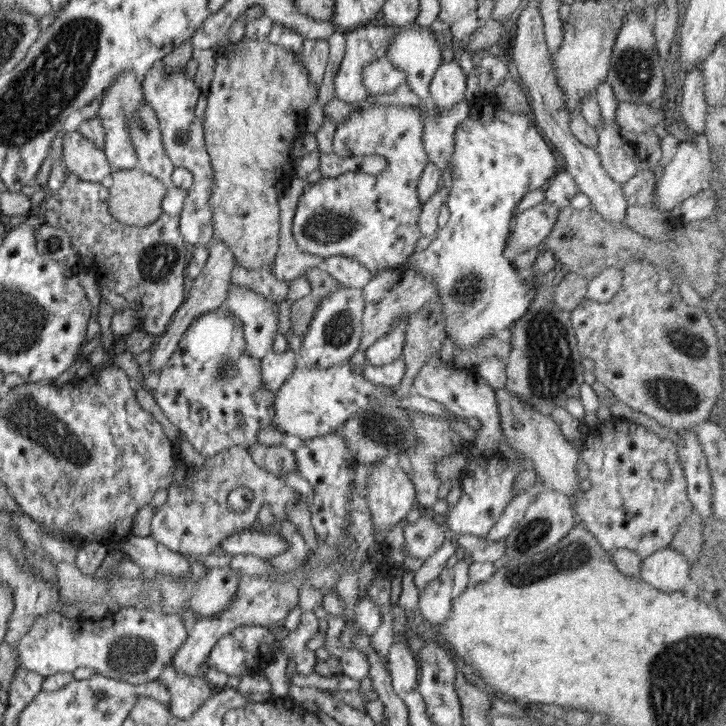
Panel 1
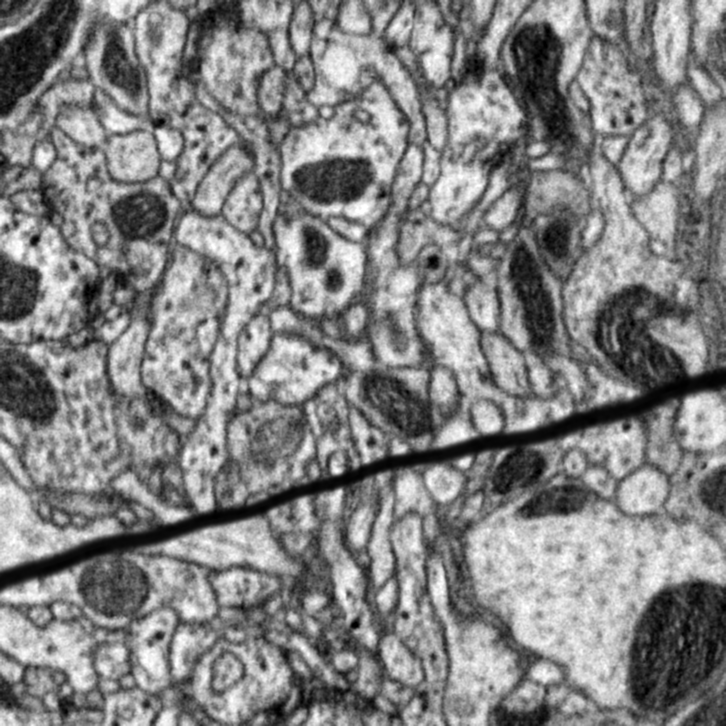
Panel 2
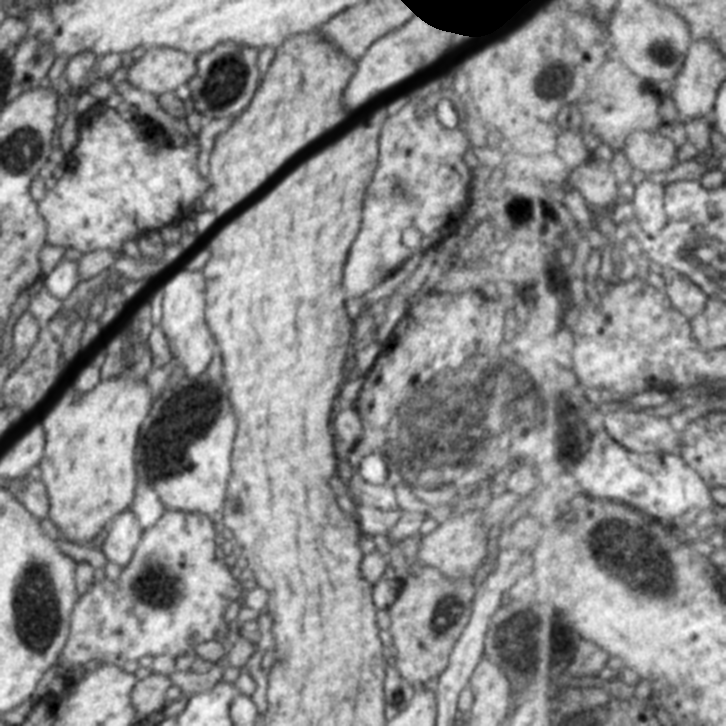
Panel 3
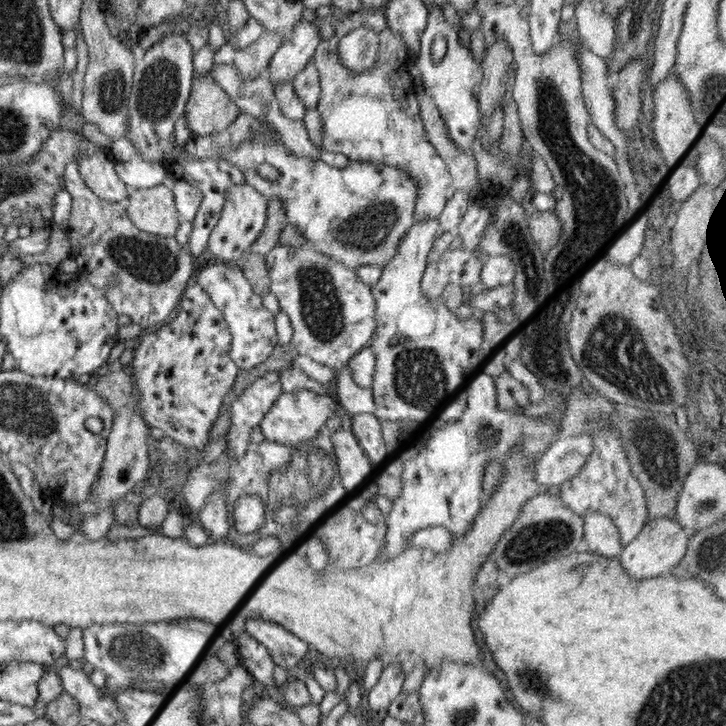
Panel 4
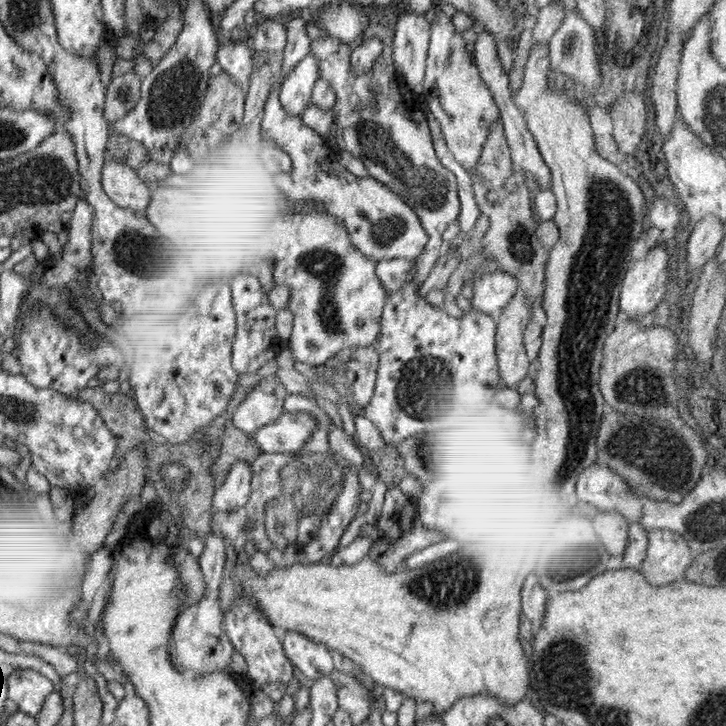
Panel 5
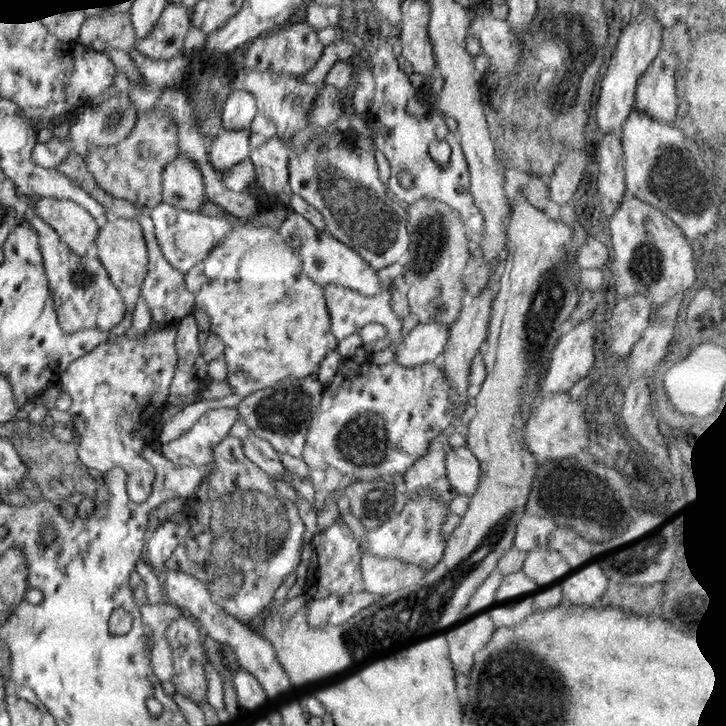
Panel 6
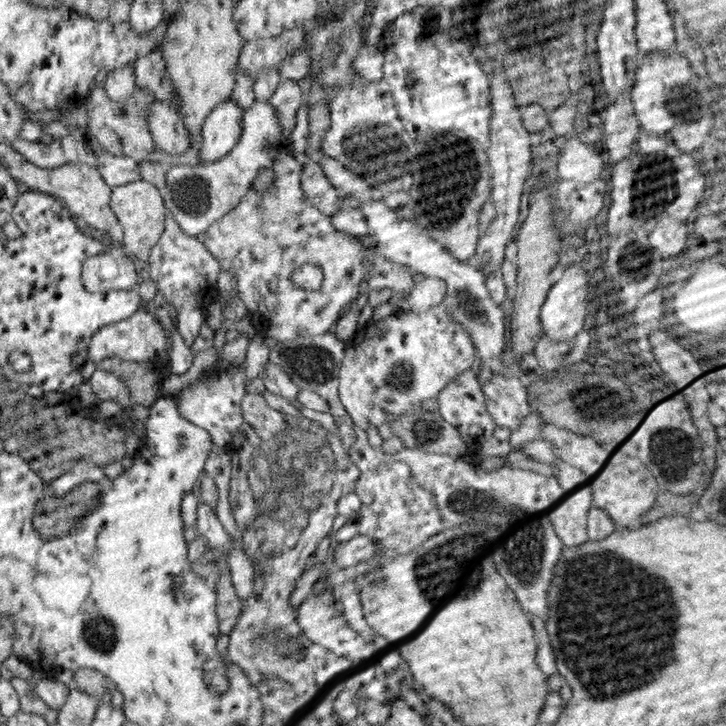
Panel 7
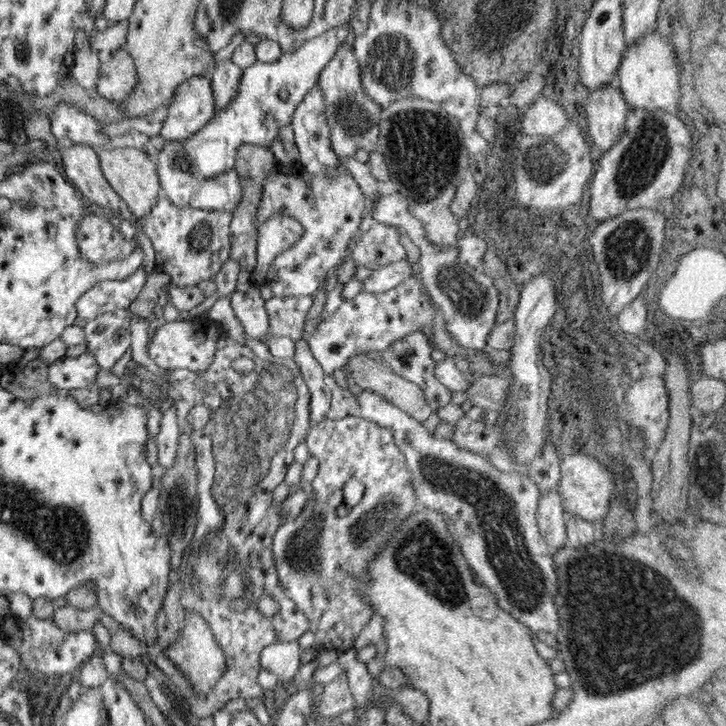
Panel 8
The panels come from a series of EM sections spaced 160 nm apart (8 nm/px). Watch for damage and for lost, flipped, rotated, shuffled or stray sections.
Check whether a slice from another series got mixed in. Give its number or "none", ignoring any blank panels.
3

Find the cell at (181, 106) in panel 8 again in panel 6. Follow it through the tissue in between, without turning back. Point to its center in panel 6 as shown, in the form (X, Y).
(231, 148)

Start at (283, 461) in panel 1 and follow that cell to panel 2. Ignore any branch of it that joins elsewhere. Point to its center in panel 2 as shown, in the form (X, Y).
(268, 449)

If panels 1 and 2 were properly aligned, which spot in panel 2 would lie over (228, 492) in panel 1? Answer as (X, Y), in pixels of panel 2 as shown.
(222, 461)

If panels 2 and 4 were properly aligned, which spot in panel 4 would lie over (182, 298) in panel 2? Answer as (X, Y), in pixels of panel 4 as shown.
(200, 344)

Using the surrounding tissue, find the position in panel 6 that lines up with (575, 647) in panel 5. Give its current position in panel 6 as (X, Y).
(501, 676)

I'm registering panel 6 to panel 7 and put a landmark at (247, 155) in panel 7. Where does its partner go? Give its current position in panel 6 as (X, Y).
(237, 203)

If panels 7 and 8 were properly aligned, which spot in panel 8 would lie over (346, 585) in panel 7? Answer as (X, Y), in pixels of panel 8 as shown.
(301, 543)

